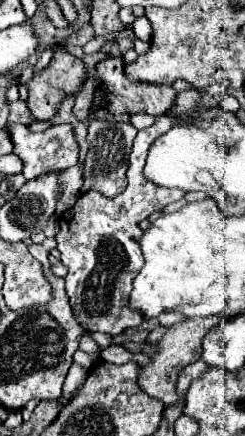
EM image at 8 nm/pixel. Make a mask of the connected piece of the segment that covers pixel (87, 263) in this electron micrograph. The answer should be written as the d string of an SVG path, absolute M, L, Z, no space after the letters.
M166 114L164 116L158 116L158 120L146 128L146 130L140 130L138 136L134 138L134 148L132 148L132 154L130 154L130 166L128 166L128 188L118 194L116 198L106 198L102 196L100 192L86 192L78 198L76 206L62 214L60 216L60 234L56 236L56 242L58 242L58 250L60 250L60 260L62 264L70 270L70 274L64 278L66 280L66 292L68 292L68 298L70 298L70 306L76 314L76 320L80 322L80 326L86 330L86 332L106 332L106 334L120 334L132 326L138 326L144 318L142 314L138 316L136 310L130 310L130 290L132 290L132 282L134 278L138 276L138 270L142 270L142 250L140 250L140 236L142 236L142 230L138 228L138 224L146 218L150 218L150 214L162 210L164 206L168 206L170 202L176 202L184 196L182 190L174 190L174 188L162 188L162 186L156 186L152 184L150 180L144 178L142 170L144 170L144 164L146 164L146 156L148 156L148 150L150 150L150 144L164 132L170 130L170 126L174 126L176 122Z

